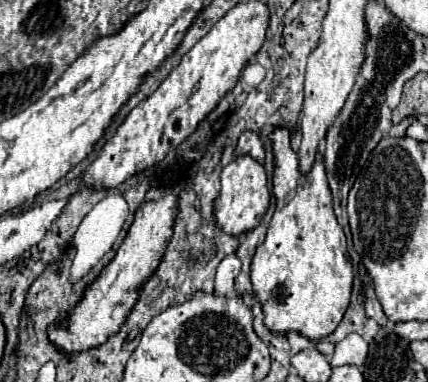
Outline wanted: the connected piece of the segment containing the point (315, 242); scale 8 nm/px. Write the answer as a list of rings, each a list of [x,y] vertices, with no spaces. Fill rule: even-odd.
[[[285,125],[275,127],[269,139],[273,141],[273,155],[275,155],[273,157],[273,165],[275,165],[273,195],[277,203],[275,203],[271,225],[267,229],[267,237],[257,247],[257,253],[253,257],[253,265],[251,265],[253,293],[259,301],[263,301],[265,325],[269,325],[273,333],[287,333],[289,329],[297,329],[301,335],[309,337],[311,341],[319,341],[321,337],[327,337],[329,333],[333,333],[333,329],[339,325],[341,313],[345,313],[345,305],[349,305],[349,297],[351,297],[353,267],[345,247],[345,233],[333,213],[333,195],[327,183],[321,153],[317,151],[311,171],[301,173],[299,155],[291,145],[291,129],[287,129]],[[283,165],[293,165],[293,169],[283,175]]]

